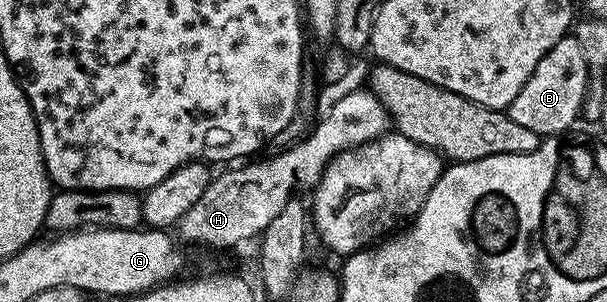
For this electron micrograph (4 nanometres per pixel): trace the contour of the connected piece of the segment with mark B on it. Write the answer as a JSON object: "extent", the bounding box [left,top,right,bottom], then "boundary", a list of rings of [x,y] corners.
{"extent":[509,37,589,137],"boundary":[[[564,37],[537,61],[537,69],[521,85],[521,93],[513,97],[509,108],[509,114],[517,125],[524,129],[533,129],[540,137],[559,137],[567,131],[575,122],[580,122],[583,104],[587,101],[587,89],[589,86],[589,68],[587,58],[581,49],[581,45],[574,37]]]}

